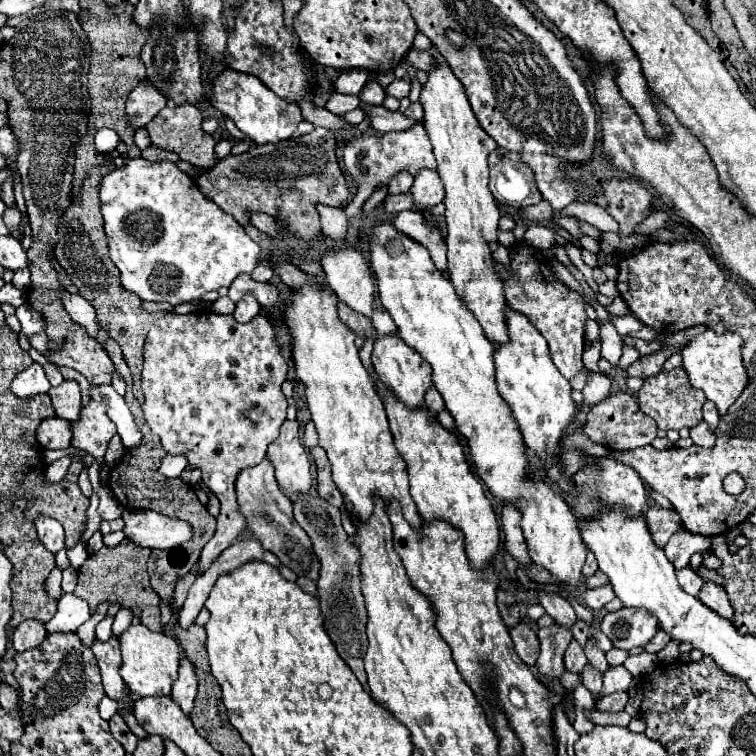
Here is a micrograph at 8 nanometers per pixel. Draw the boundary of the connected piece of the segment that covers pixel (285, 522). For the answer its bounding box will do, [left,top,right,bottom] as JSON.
[236,460,320,580]

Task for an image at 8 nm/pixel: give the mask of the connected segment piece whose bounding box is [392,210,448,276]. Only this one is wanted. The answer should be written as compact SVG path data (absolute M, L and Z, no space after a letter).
M406 210L406 212L400 212L392 224L398 232L402 232L404 236L422 244L430 252L430 258L432 258L434 266L442 272L442 276L448 276L446 240L444 240L444 234L440 232L440 228L436 226L436 222L428 220L420 212Z

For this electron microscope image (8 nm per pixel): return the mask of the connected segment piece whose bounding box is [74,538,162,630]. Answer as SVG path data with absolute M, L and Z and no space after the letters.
M122 540L114 548L100 548L96 554L88 556L88 560L78 570L78 586L74 594L90 604L90 612L94 614L98 610L98 604L110 602L118 604L120 608L130 608L134 616L140 618L144 626L150 630L162 630L160 622L160 596L150 588L146 562L150 556L150 548L140 548L132 544L132 540Z

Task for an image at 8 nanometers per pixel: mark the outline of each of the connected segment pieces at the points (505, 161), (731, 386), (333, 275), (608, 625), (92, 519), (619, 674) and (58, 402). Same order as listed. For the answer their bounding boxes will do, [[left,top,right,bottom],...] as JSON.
[[488,148,542,209],[682,330,748,414],[320,246,396,336],[600,608,658,650],[83,493,102,544],[596,666,632,700],[50,380,80,420]]

